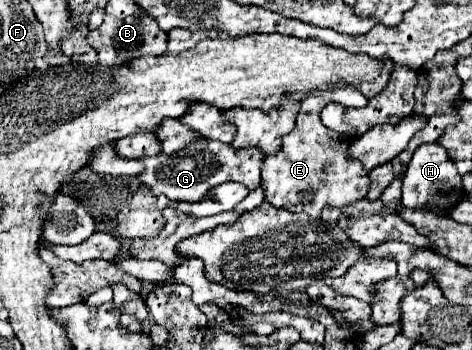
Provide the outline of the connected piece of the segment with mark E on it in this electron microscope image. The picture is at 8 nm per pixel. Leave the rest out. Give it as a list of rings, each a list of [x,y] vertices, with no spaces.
[[[333,89],[309,95],[301,103],[295,129],[283,137],[281,151],[267,157],[261,167],[261,187],[265,189],[267,201],[271,205],[291,213],[305,211],[311,217],[319,217],[325,205],[343,207],[347,203],[365,199],[369,191],[369,173],[357,159],[349,157],[350,140],[337,140],[337,135],[333,135],[333,131],[321,123],[319,114],[327,103],[339,103],[343,107],[365,107],[367,99],[337,99]]]

